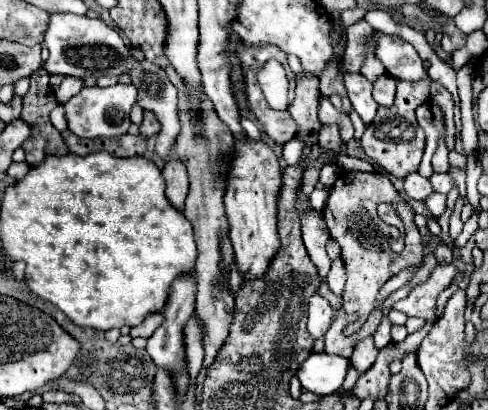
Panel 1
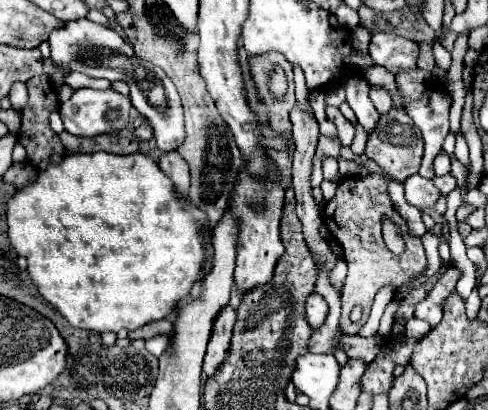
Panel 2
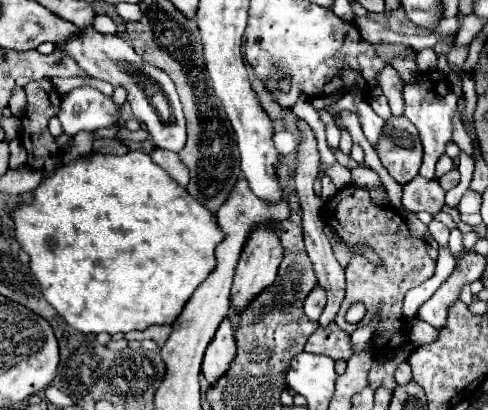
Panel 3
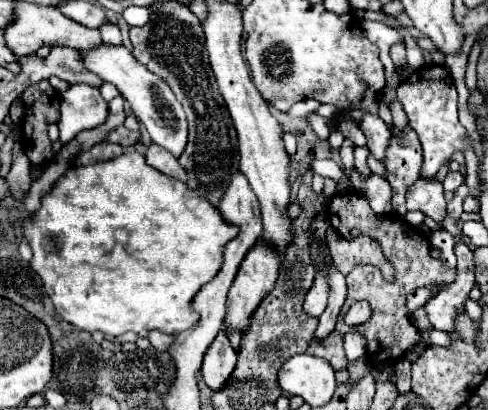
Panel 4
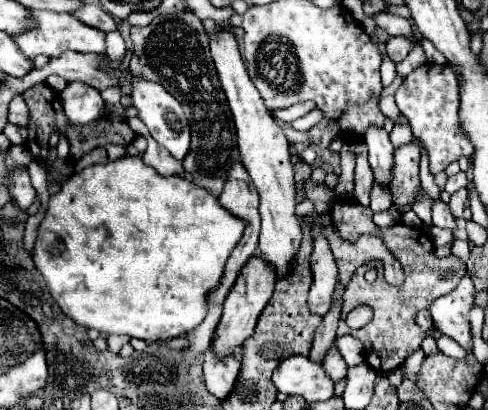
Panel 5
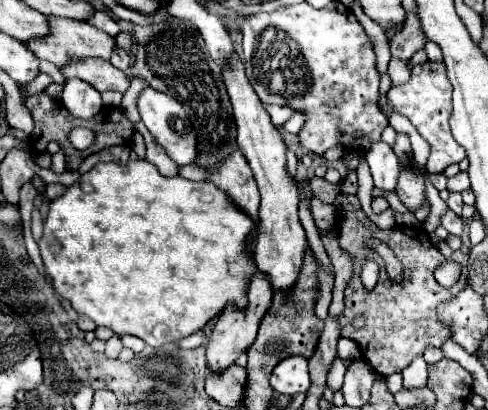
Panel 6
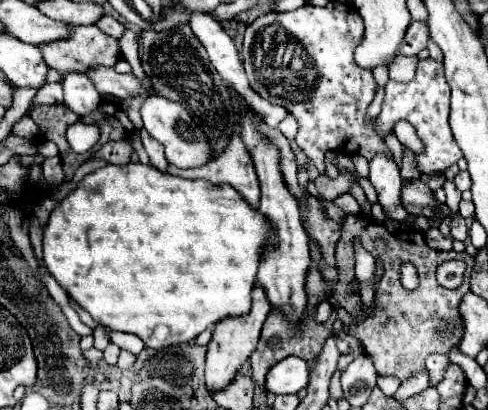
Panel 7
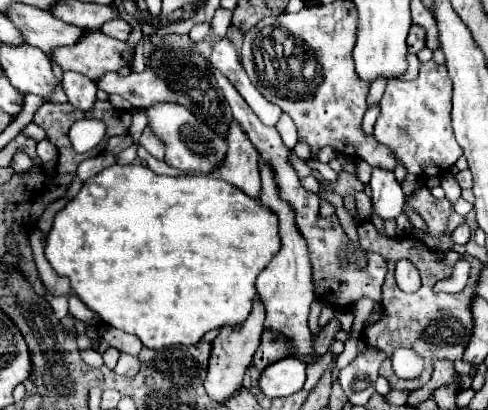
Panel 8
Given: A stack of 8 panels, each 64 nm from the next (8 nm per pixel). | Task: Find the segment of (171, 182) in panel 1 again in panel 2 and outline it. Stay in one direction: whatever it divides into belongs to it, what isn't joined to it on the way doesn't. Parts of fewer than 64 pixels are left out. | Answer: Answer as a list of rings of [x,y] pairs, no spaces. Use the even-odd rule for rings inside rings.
[[[166,152],[158,164],[160,164],[160,170],[172,180],[174,192],[180,196],[186,196],[188,186],[190,186],[190,174],[188,174],[186,160],[178,152]]]

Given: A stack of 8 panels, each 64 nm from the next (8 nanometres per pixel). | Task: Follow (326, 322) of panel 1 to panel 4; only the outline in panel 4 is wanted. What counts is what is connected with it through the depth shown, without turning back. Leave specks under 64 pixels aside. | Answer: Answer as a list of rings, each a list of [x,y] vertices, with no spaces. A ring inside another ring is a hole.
[[[316,272],[316,282],[304,300],[304,312],[318,318],[324,312],[326,304],[328,304],[328,282],[320,272]]]

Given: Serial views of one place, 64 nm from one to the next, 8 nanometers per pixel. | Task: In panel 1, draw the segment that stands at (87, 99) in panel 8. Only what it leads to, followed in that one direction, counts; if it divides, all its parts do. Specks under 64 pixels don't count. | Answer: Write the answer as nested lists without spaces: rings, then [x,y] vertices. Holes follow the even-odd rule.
[[[116,84],[110,88],[82,88],[66,102],[68,128],[80,138],[116,138],[130,128],[130,108],[136,102],[134,84]]]

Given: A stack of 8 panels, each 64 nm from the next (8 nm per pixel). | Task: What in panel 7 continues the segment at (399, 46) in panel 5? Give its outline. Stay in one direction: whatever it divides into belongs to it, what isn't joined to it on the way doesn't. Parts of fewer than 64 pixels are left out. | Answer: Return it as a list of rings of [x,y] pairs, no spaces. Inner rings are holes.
[[[412,20],[410,26],[408,26],[408,32],[404,34],[404,40],[402,40],[402,46],[400,46],[400,54],[416,56],[420,50],[426,48],[426,42],[428,42],[426,22]]]

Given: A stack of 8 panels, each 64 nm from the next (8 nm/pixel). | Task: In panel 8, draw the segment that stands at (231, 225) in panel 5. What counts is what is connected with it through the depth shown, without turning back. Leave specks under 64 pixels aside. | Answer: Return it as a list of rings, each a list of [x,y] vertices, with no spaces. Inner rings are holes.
[[[114,164],[110,168],[104,168],[102,172],[98,172],[96,176],[88,178],[82,184],[82,190],[78,192],[78,196],[74,196],[56,216],[54,216],[54,224],[46,236],[46,258],[50,262],[50,266],[54,268],[54,272],[58,276],[66,276],[70,280],[72,290],[76,292],[76,296],[94,312],[102,318],[102,322],[106,322],[108,326],[114,326],[122,332],[128,334],[136,334],[142,344],[146,348],[170,348],[170,346],[178,346],[178,344],[196,344],[202,340],[202,336],[208,330],[218,330],[226,324],[236,326],[242,324],[250,310],[252,310],[252,300],[256,298],[256,276],[264,270],[264,266],[272,260],[272,256],[280,250],[280,236],[278,236],[278,218],[260,204],[260,200],[252,200],[248,198],[242,190],[238,190],[236,186],[222,182],[222,180],[212,180],[208,176],[158,176],[154,174],[148,166],[134,166],[134,164]]]

